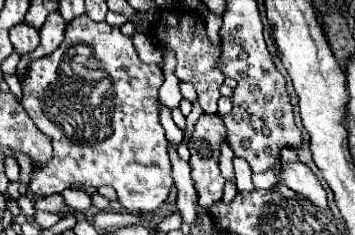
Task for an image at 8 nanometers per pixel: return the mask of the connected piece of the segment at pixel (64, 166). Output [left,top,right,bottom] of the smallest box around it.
[22,16,174,214]

